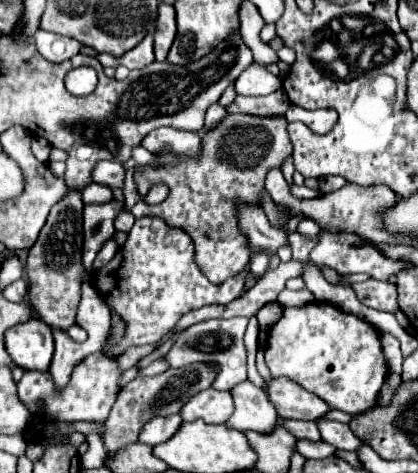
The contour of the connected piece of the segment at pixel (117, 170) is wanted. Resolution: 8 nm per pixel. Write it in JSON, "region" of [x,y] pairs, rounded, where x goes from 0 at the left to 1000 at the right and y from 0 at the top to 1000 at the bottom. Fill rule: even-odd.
{"region":[[[242,340],[222,362],[222,383],[237,391],[256,391],[266,400],[294,400],[299,391],[299,353],[275,340]]]}

